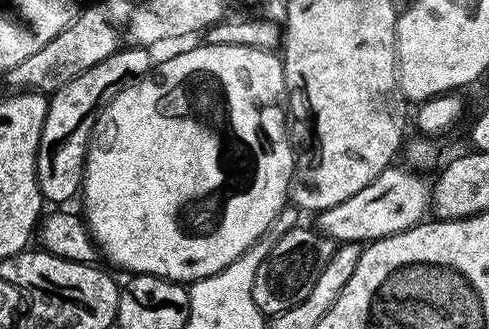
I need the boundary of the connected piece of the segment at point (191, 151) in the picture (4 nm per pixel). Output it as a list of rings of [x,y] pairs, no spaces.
[[[199,43],[194,49],[189,49],[186,53],[177,53],[174,57],[169,57],[161,66],[154,68],[152,71],[140,77],[139,80],[128,85],[123,91],[119,91],[106,103],[105,108],[97,115],[97,122],[93,124],[93,133],[89,137],[89,149],[85,153],[85,173],[81,176],[81,188],[79,190],[79,201],[85,204],[85,213],[83,212],[83,220],[88,228],[89,236],[93,239],[93,244],[97,246],[100,256],[106,257],[113,265],[118,265],[121,269],[130,269],[130,274],[150,273],[156,277],[163,277],[166,281],[175,281],[178,283],[192,283],[194,281],[202,281],[205,277],[215,275],[219,271],[223,271],[223,267],[227,267],[231,263],[235,263],[235,259],[239,259],[239,255],[243,255],[243,251],[247,251],[247,247],[251,247],[251,243],[255,243],[259,239],[259,235],[263,235],[263,231],[267,231],[267,227],[271,227],[271,223],[279,215],[281,209],[286,208],[287,202],[291,197],[291,186],[295,176],[293,170],[293,149],[289,146],[289,141],[285,138],[285,109],[281,106],[281,96],[286,96],[287,86],[285,83],[285,71],[283,61],[276,52],[268,53],[267,51],[257,50],[255,47],[247,46],[229,46],[229,45],[208,45]]]

